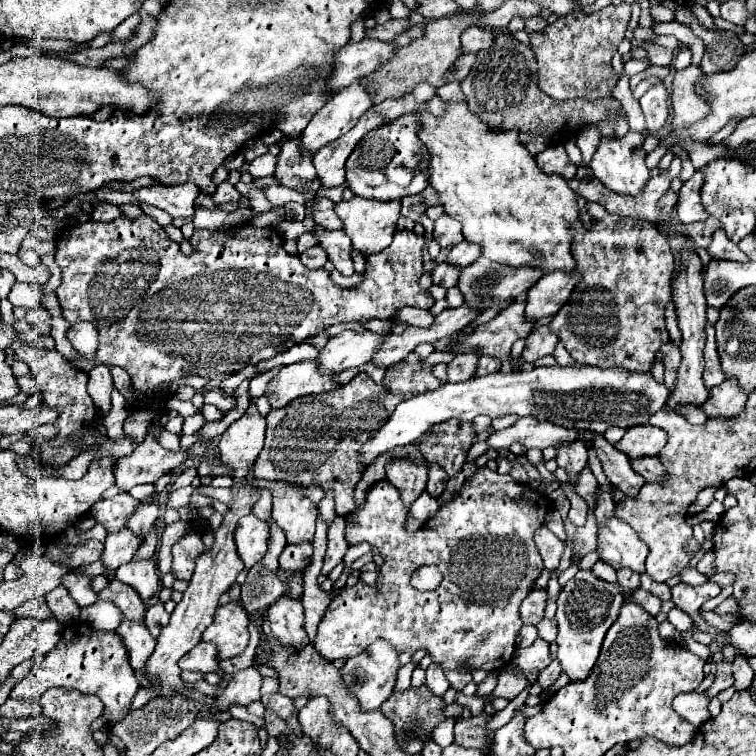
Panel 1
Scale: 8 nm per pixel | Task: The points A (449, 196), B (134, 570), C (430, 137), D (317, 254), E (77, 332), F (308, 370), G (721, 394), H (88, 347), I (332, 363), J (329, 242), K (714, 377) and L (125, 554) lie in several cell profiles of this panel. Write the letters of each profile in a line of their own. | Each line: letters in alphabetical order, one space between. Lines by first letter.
A C
B
D
E H
F
G
I
J
K
L

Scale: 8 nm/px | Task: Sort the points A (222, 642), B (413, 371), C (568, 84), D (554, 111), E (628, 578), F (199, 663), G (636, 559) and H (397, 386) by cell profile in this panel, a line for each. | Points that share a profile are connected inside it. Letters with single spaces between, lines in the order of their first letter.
A
B H
C
D
E
F
G

